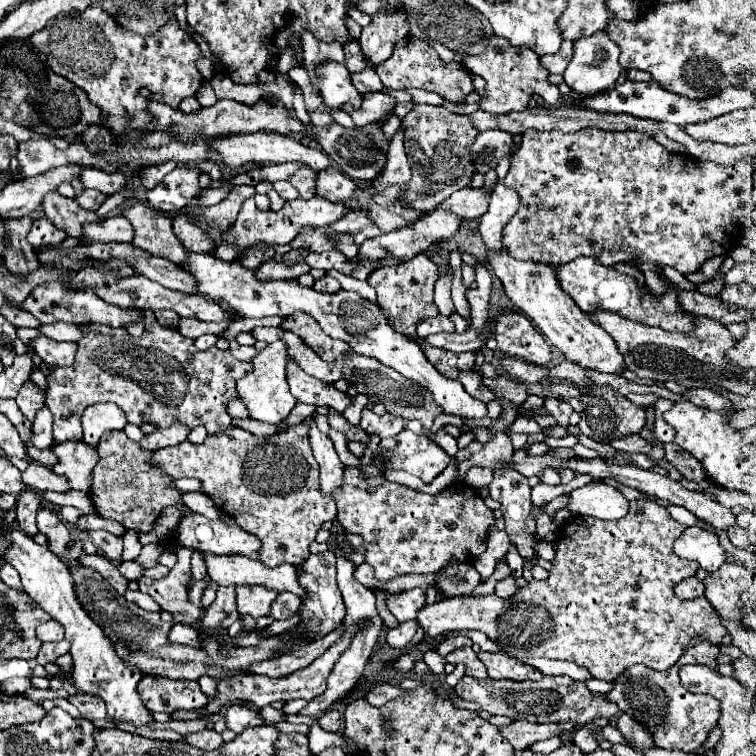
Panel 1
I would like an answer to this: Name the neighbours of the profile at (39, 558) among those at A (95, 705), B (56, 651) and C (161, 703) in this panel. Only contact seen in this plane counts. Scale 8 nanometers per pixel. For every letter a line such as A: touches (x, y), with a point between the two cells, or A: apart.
A: touches (102, 700)
B: touches (68, 642)
C: touches (140, 696)

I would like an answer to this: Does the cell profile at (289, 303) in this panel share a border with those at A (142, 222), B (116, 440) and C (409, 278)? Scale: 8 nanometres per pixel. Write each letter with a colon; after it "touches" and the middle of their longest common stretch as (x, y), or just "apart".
A: touches (185, 255)
B: apart
C: touches (392, 325)

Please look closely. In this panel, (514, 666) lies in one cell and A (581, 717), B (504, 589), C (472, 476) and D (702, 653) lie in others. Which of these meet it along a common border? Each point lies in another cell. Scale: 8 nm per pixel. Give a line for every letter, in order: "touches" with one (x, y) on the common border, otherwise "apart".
A: touches (515, 680)
B: apart
C: apart
D: apart

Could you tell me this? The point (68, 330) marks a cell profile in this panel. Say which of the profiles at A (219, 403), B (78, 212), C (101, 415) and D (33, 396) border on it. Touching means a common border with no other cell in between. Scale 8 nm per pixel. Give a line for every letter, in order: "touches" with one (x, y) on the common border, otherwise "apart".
A: touches (84, 333)
B: apart
C: apart
D: apart

